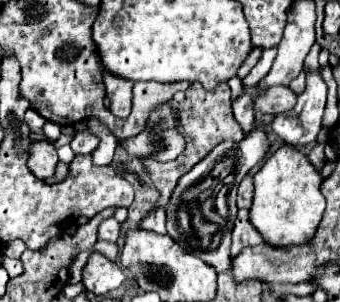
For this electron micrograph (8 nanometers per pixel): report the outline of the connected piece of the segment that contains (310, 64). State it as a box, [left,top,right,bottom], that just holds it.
[305,44,321,72]

